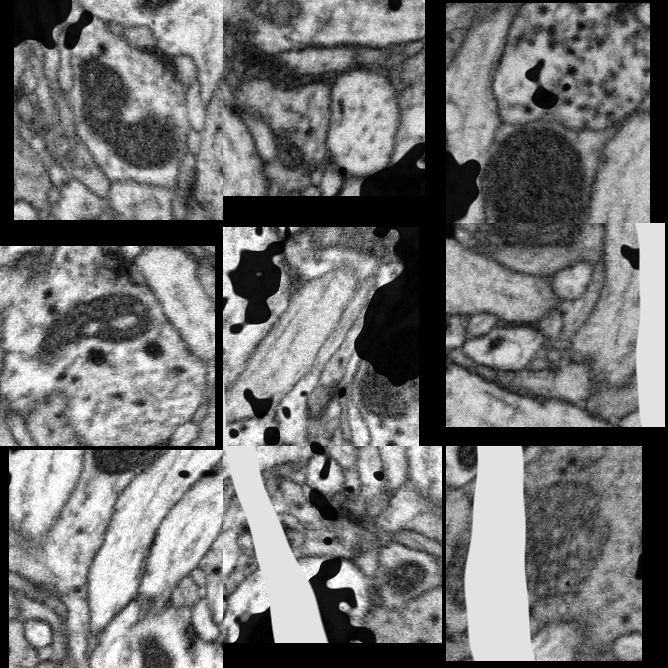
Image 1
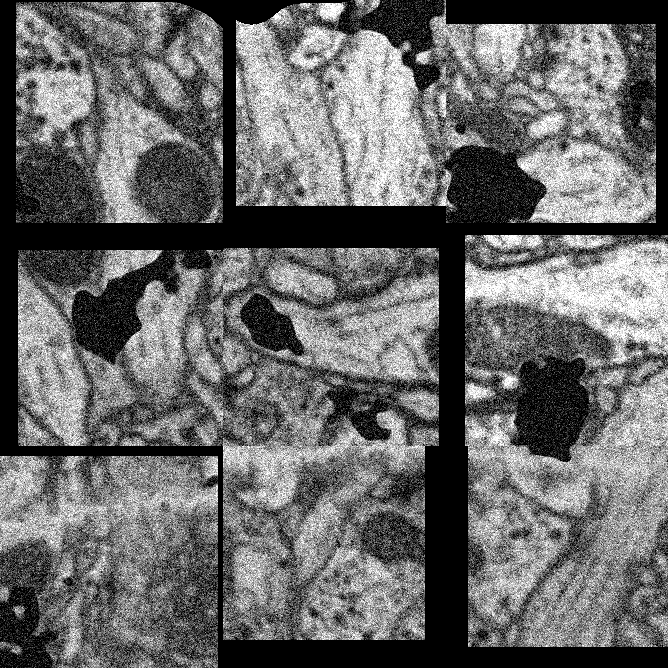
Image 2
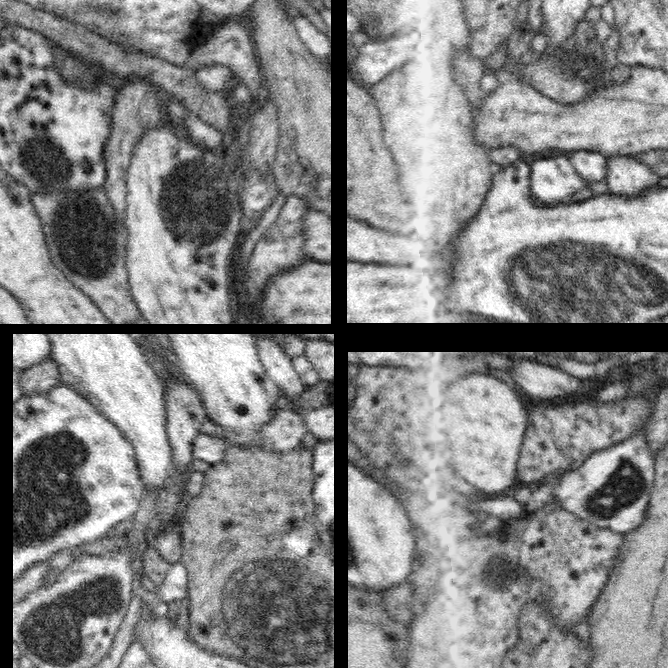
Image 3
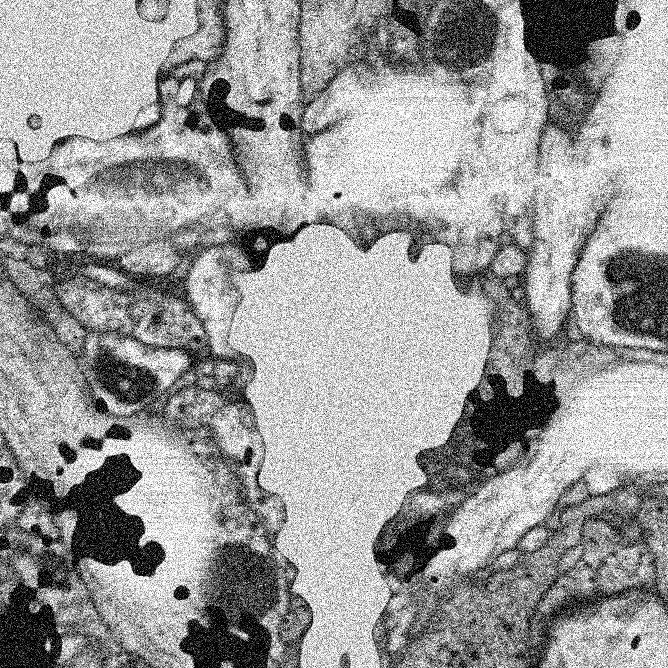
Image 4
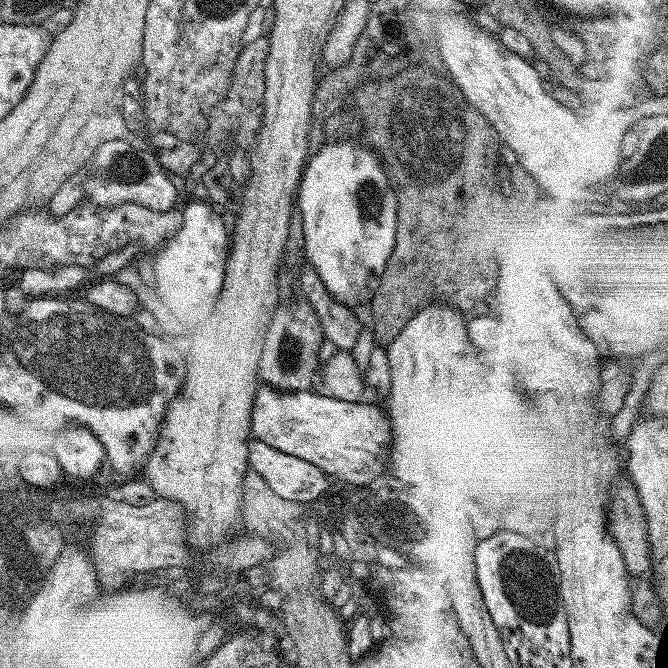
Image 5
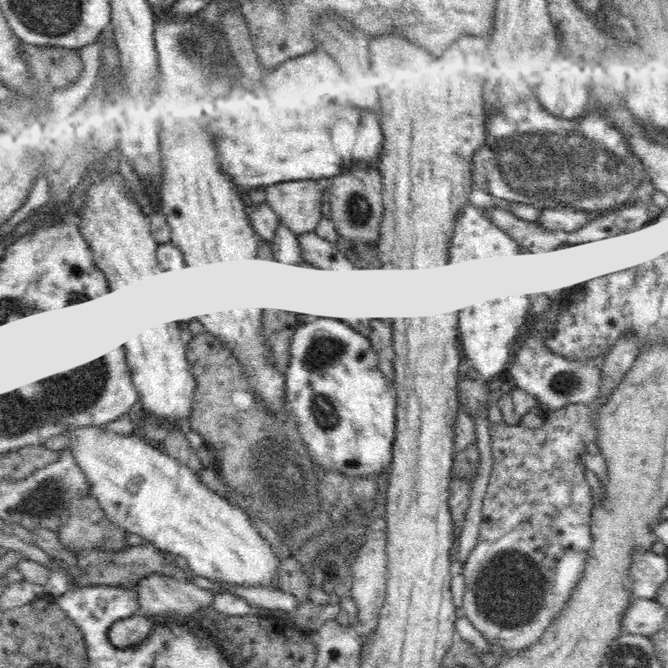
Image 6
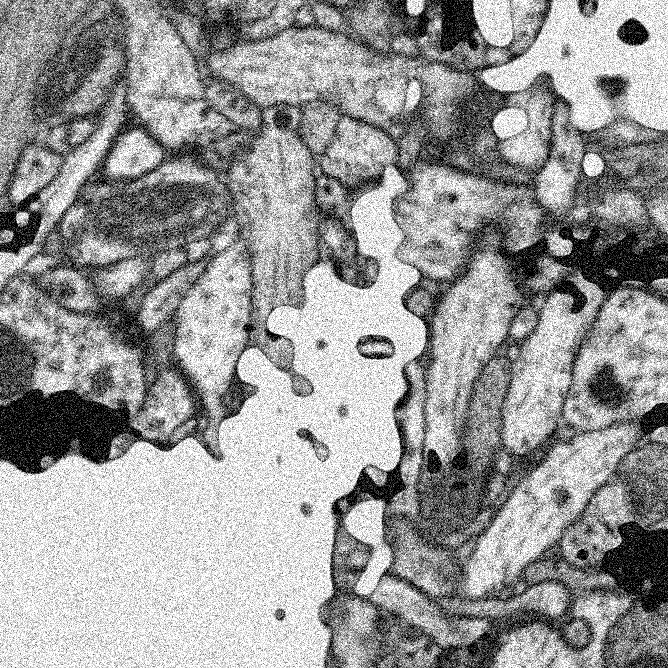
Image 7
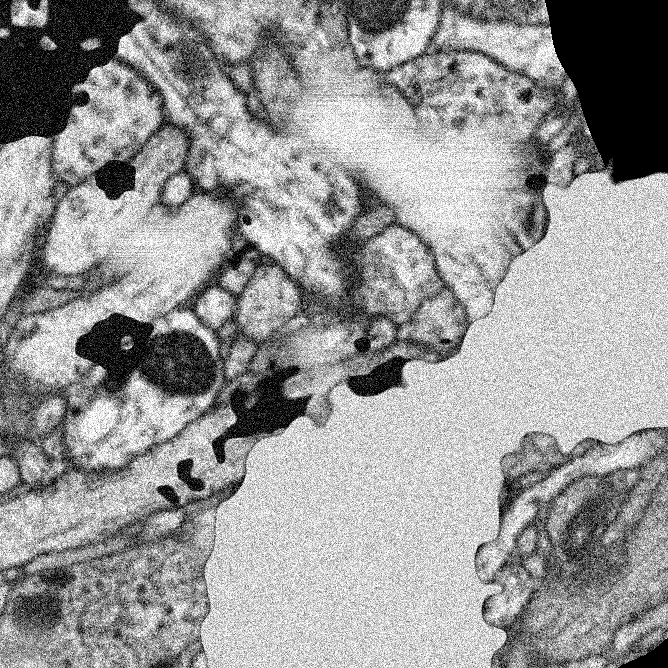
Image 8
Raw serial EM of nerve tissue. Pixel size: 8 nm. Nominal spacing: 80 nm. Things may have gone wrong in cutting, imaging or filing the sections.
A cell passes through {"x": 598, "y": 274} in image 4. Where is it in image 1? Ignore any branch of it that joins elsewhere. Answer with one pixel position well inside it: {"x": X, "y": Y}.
{"x": 135, "y": 657}

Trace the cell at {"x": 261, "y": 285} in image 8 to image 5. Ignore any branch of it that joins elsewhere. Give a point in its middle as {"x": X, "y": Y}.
{"x": 338, "y": 379}

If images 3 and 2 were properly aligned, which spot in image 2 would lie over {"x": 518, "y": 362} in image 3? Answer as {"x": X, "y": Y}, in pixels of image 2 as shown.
{"x": 420, "y": 392}

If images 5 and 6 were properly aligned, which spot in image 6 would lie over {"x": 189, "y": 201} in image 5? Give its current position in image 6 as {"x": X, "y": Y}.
{"x": 501, "y": 371}

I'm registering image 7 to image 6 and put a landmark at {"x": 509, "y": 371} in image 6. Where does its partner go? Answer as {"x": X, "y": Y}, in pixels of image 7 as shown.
{"x": 194, "y": 405}

